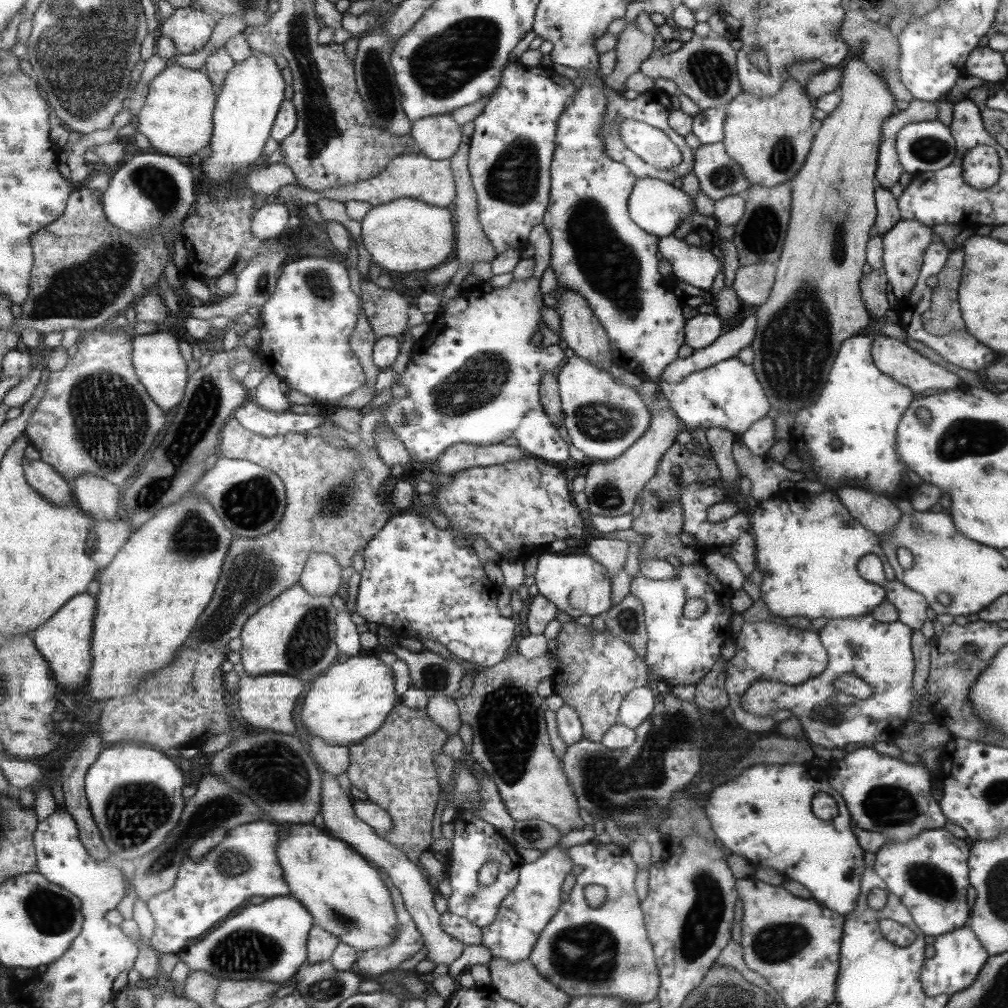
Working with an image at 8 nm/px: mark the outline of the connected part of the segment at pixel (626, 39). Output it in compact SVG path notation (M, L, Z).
M629 21L623 31L616 38L615 68L611 74L603 77L604 86L622 94L623 82L627 76L639 71L639 65L654 54L654 42L650 34L643 34L637 30L633 21Z

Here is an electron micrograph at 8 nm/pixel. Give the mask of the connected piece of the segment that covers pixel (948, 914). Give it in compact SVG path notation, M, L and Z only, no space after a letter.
M941 827L926 830L905 842L885 842L874 853L872 869L908 907L913 922L925 936L939 936L963 927L969 916L965 904L967 865L970 852L967 844Z

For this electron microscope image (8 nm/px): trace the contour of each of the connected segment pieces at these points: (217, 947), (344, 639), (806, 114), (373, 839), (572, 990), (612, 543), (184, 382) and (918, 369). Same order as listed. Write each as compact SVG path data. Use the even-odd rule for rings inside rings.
M292 895L267 899L265 904L249 904L241 912L236 912L233 918L229 918L227 922L215 928L203 940L178 955L192 972L204 970L220 980L254 981L257 979L284 983L292 980L308 960L308 938L314 927L313 917L308 907Z
M336 595L333 597L333 601L335 601L335 605L339 610L336 618L336 641L341 652L347 654L349 658L367 654L368 652L363 650L362 634L357 632L358 624L355 624L355 622L351 620L351 613L347 611L343 598L339 598L339 596Z
M793 78L785 79L784 85L775 94L770 96L756 96L755 94L739 93L724 107L725 121L722 142L724 150L740 165L745 179L749 180L749 186L775 187L786 182L791 182L793 176L804 165L805 156L812 146L811 140L811 114L813 108L809 104L806 89Z
M323 771L321 814L324 819L323 825L328 829L329 834L335 839L348 842L357 852L375 862L377 866L383 867L394 884L401 889L405 905L412 913L423 936L424 947L427 950L425 958L432 960L437 966L439 964L450 965L461 958L466 944L443 930L442 914L439 914L435 908L435 894L423 871L414 862L411 862L411 859L402 850L379 836L376 830L356 813L351 798L345 794L339 780L334 774L325 771Z
M589 843L567 848L570 861L573 864L576 881L569 891L568 898L560 903L557 912L537 935L533 952L529 960L539 973L548 978L558 988L572 995L605 995L605 998L616 998L627 1001L627 1004L639 1006L647 1004L645 1000L655 999L657 994L657 969L655 955L651 952L650 940L645 936L646 926L643 926L644 916L639 910L639 900L635 896L633 878L635 878L636 863L629 860L625 848L619 850L613 843ZM593 884L606 890L606 902L599 908L591 908L584 897L585 886Z
M594 537L587 544L587 556L601 564L609 573L615 576L625 562L627 543L621 540Z
M157 332L139 336L133 340L133 362L136 366L136 373L149 390L149 394L153 394L153 400L163 410L175 408L185 398L185 390L189 384L187 362L181 354L179 339L178 336L173 336L169 332Z
M875 334L872 342L872 359L877 370L889 375L889 378L895 379L901 386L909 387L913 394L929 390L929 388L931 390L951 390L951 388L955 388L959 384L959 378L953 372L949 372L944 367L919 355L917 351L907 347L903 340Z

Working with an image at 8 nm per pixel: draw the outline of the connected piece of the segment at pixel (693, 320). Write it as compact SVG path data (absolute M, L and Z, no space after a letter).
M697 313L689 318L684 326L684 344L692 350L704 349L722 333L722 323L715 314Z

